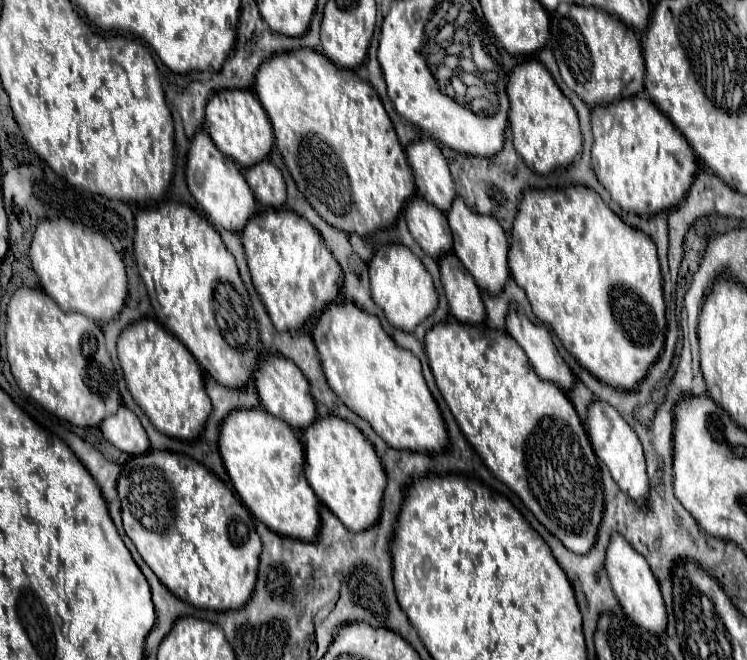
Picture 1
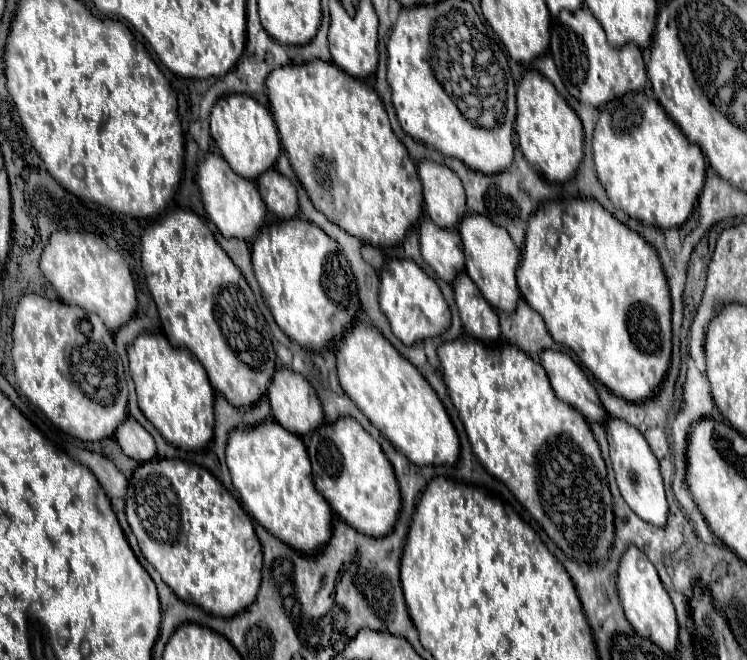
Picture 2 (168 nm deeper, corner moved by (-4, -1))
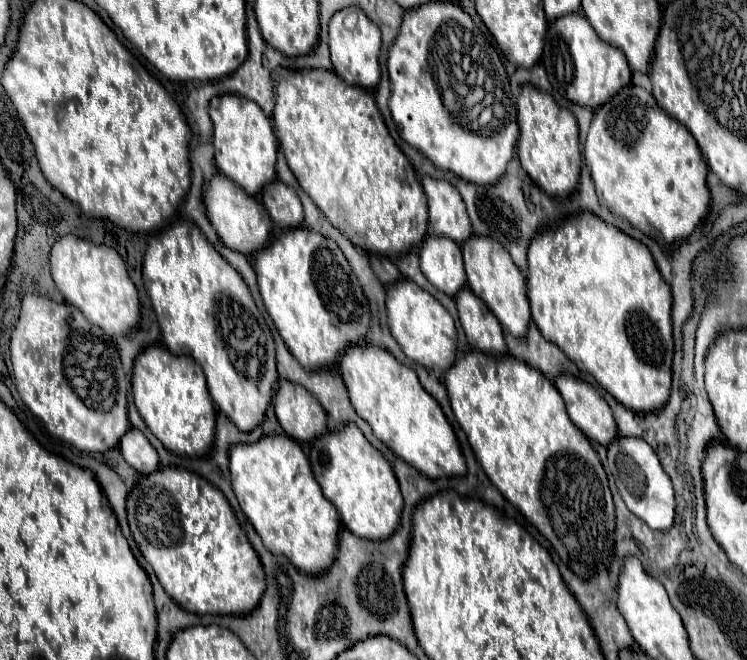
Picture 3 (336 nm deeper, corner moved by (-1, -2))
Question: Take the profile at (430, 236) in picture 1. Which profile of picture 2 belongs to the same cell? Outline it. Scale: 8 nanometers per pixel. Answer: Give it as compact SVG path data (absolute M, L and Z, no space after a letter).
M424 214L418 226L418 236L424 260L442 280L452 282L452 278L464 270L462 240L458 238L458 230L440 228Z

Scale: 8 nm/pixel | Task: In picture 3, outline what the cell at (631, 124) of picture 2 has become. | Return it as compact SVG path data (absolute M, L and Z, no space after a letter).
M639 85L623 87L595 111L583 155L591 171L599 203L641 231L649 233L651 227L667 245L687 239L709 211L711 195L707 187L707 163L693 135L677 119L661 111L655 97Z

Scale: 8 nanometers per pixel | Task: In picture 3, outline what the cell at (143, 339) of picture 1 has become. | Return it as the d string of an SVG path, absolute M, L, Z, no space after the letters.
M149 345L141 351L133 369L133 399L139 415L163 447L177 455L199 455L215 437L215 403L207 391L205 375L193 359L171 355L165 347Z

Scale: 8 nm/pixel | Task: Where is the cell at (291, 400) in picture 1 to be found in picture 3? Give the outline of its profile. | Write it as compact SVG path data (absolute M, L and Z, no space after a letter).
M279 381L273 407L283 431L295 441L311 441L327 431L327 415L321 403L291 381Z

